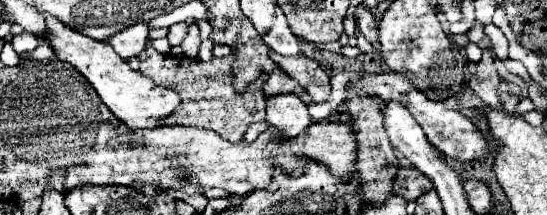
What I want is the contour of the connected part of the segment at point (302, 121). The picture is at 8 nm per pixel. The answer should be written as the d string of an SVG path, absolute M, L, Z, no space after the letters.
M287 93L287 95L275 95L267 99L267 117L265 121L273 127L279 127L281 131L281 139L291 139L301 135L303 131L307 131L307 127L311 125L311 115L307 111L307 105L299 99L299 95L295 93Z

